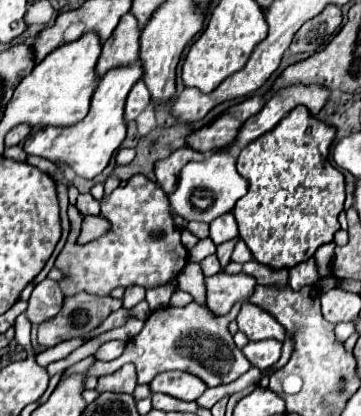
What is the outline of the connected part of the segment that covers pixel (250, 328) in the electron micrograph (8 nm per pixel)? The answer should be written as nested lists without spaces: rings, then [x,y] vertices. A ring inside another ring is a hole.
[[[243,303],[241,313],[237,315],[237,325],[239,331],[247,335],[249,341],[263,341],[263,339],[275,339],[275,341],[285,341],[285,331],[283,327],[261,307]]]

